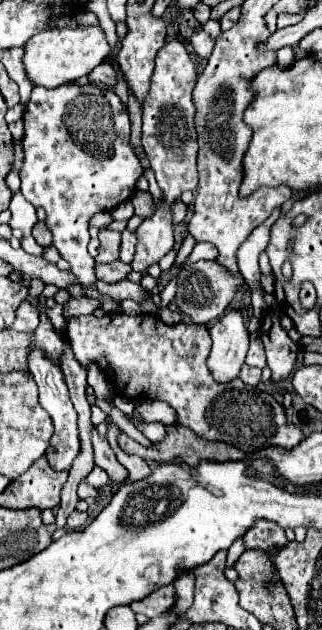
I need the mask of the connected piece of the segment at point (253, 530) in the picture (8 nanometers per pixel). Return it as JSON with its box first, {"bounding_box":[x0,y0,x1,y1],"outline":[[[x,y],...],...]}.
{"bounding_box":[243,518,287,554],"outline":[[[267,518],[255,520],[255,524],[249,528],[243,540],[245,540],[245,548],[261,548],[267,554],[271,554],[275,546],[281,546],[283,542],[287,542],[283,528],[277,522],[271,522]]]}

